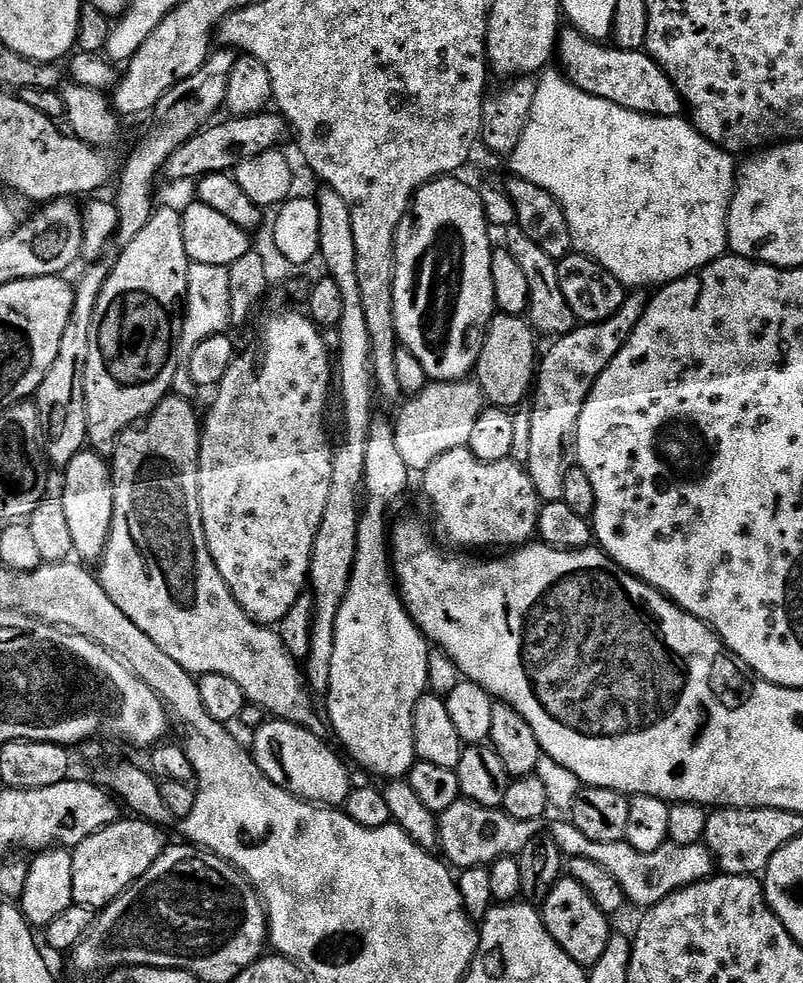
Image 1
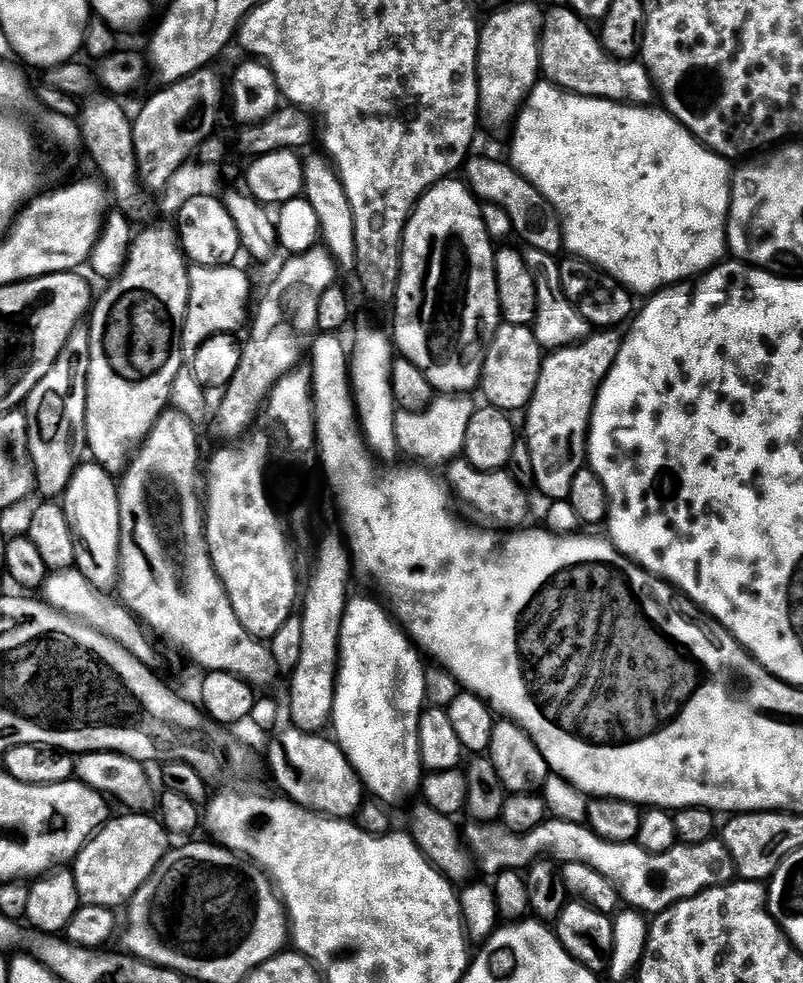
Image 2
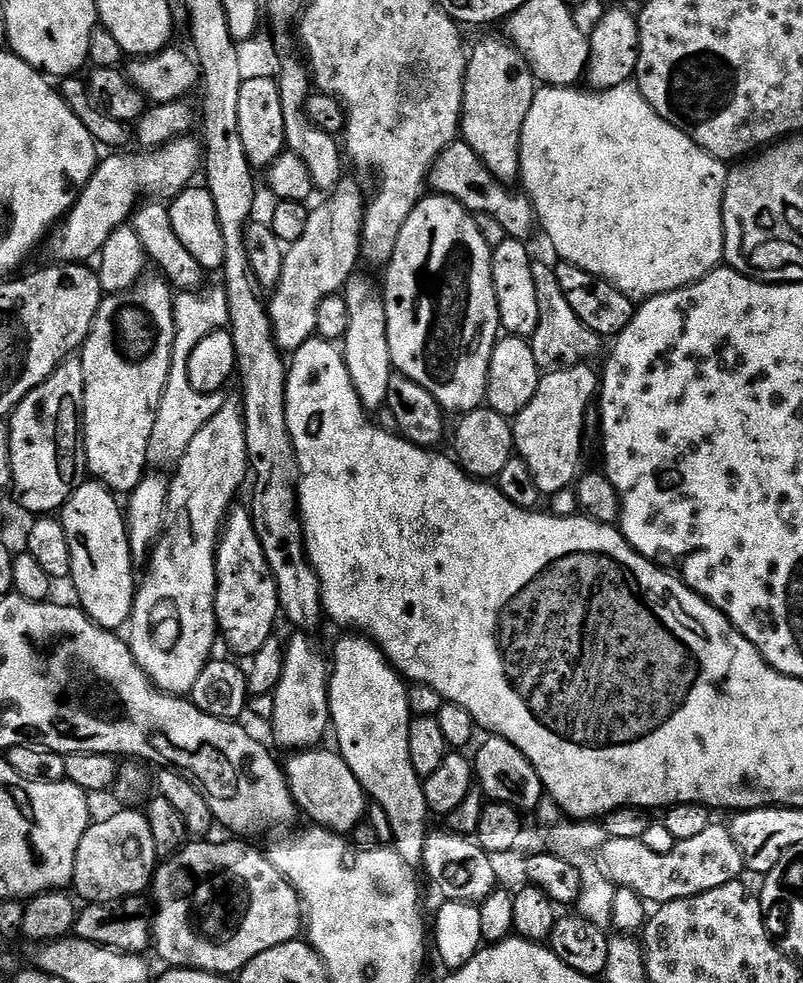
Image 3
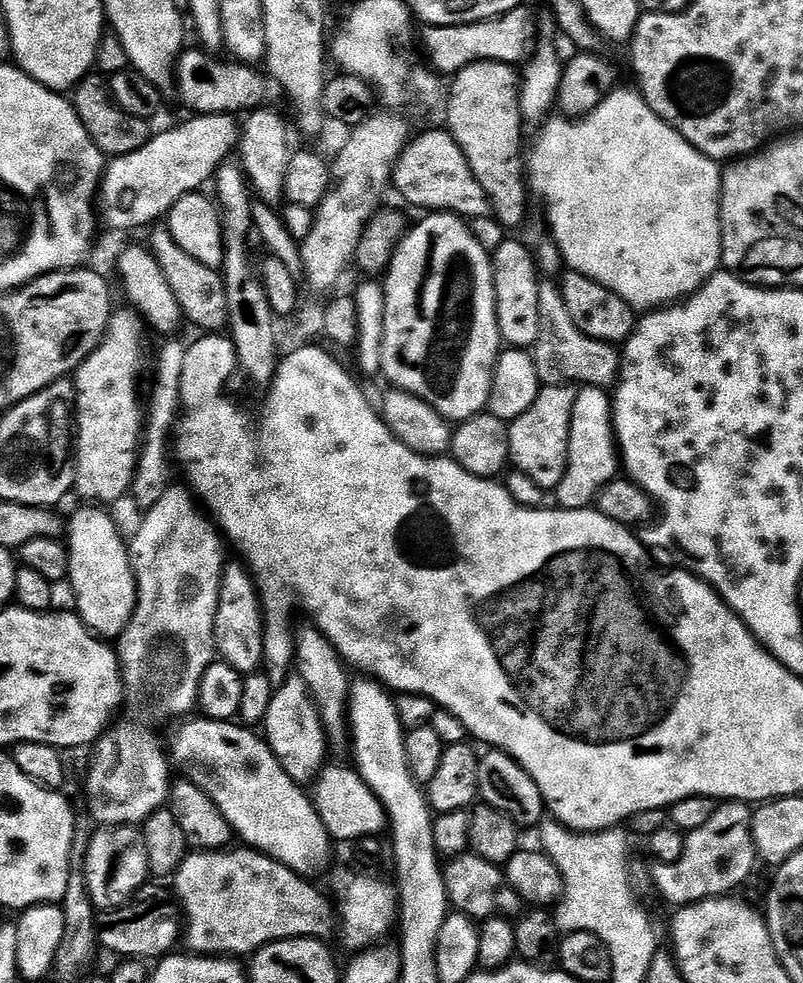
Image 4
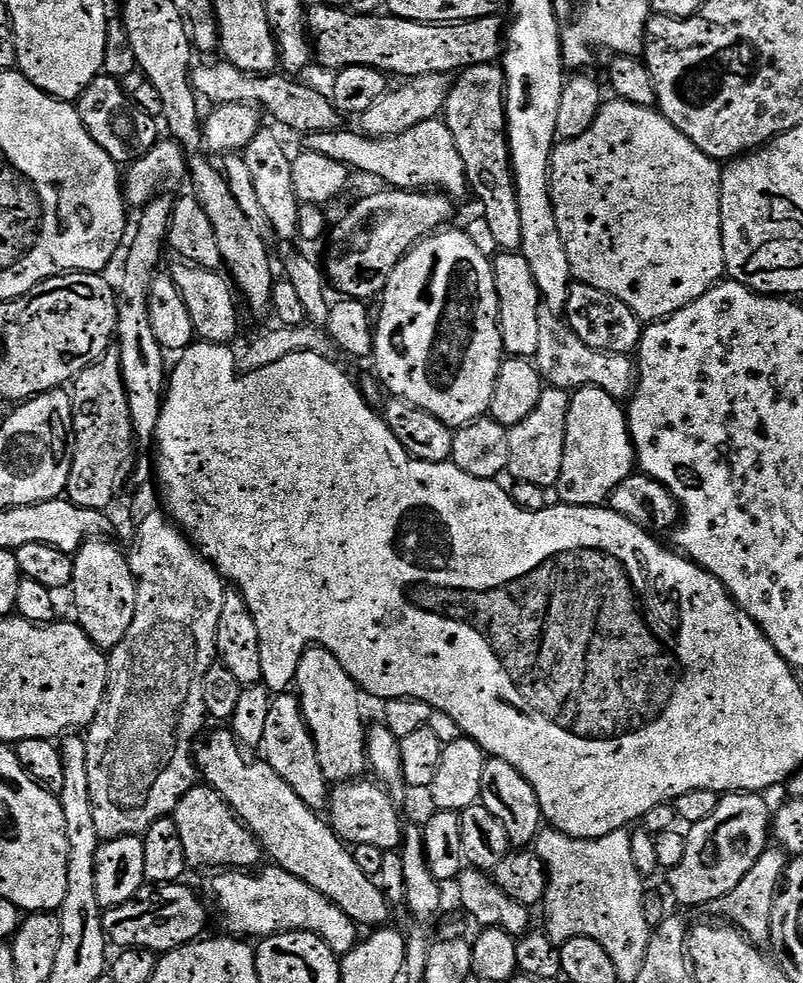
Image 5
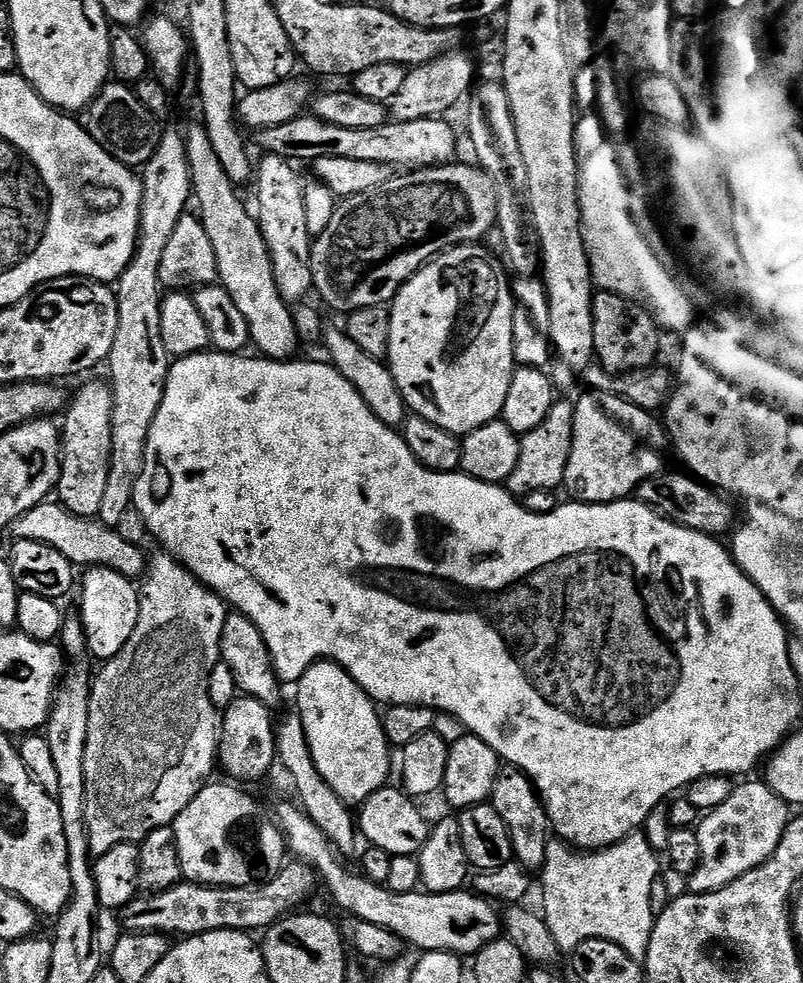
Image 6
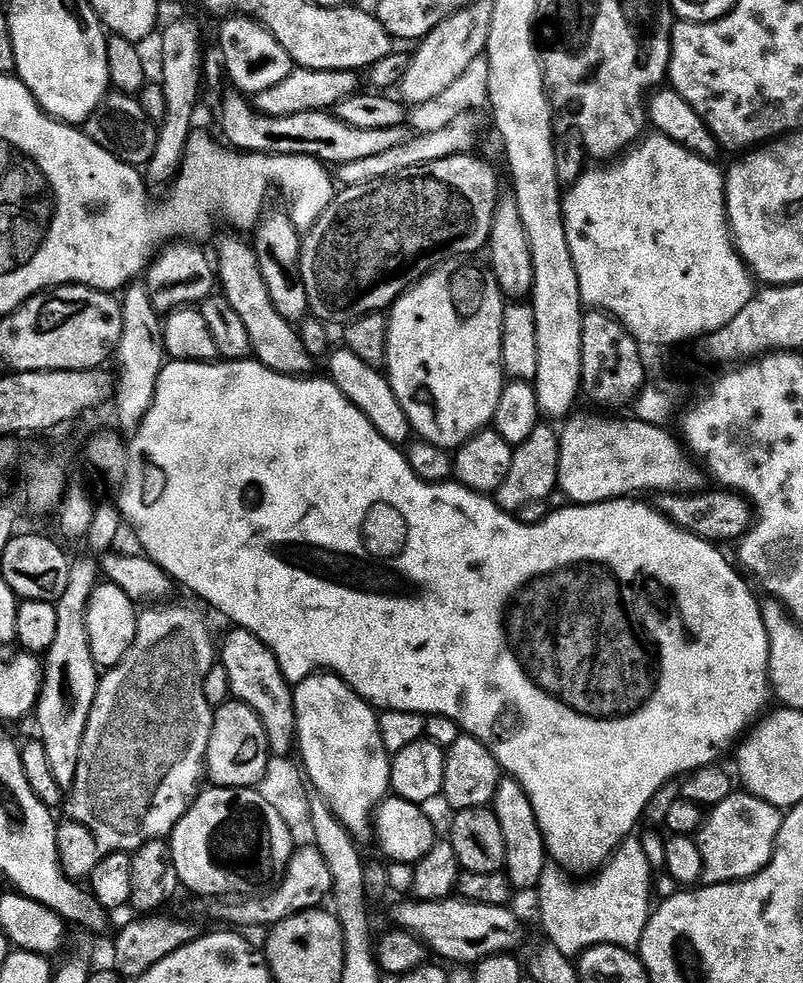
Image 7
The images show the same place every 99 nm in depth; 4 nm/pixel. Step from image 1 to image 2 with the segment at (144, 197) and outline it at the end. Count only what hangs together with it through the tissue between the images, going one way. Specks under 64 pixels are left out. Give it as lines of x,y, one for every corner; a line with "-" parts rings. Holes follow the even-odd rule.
213,67
169,84
156,93
133,119
135,157
147,187
160,190
171,181
180,165
191,159
212,135
220,104
220,80

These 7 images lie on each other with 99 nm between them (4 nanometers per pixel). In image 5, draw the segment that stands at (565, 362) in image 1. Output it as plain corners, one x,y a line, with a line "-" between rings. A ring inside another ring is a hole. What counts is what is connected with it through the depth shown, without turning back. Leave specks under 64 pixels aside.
545,387
544,393
538,398
538,406
532,413
508,429
510,454
506,472
507,475
512,475
513,481
530,482
546,490
555,489
558,474
562,474
569,399
569,393
565,389

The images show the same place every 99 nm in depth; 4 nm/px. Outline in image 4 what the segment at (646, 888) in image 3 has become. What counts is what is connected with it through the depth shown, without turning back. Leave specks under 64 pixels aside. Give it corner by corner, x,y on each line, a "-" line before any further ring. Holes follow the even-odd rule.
724,802
717,807
714,818
710,818
706,826
685,835
682,858
678,858
678,862
653,863
651,870
657,893
661,897
664,895
672,906
683,906
696,904
700,900
708,900
711,896
726,896
735,893
737,891
735,888
751,874
752,867
757,867
757,864
756,847
752,842
752,812
749,805
744,802

